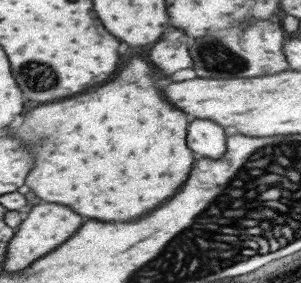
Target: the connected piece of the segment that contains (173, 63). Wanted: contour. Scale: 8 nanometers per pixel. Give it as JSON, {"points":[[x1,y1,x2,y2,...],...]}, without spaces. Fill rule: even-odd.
{"points":[[166,40,156,42,148,52,148,60,164,76,170,76,178,70,184,70,184,68,192,66,192,58,188,56,188,48,178,40,174,40,174,42,166,42]]}

